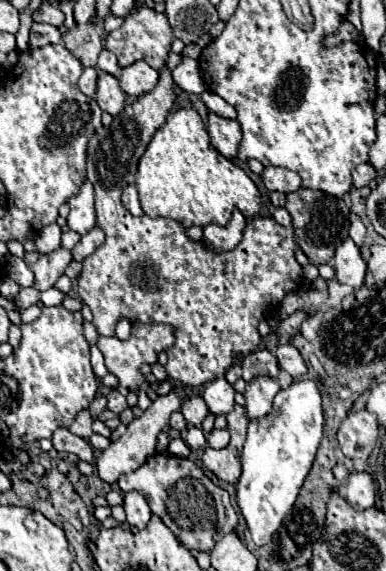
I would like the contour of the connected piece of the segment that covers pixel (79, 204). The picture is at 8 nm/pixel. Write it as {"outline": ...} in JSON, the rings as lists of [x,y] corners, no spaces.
{"outline":[[[85,182],[81,186],[81,192],[77,196],[73,196],[73,200],[69,200],[71,212],[67,216],[67,226],[77,232],[77,234],[87,234],[89,230],[95,228],[95,206],[93,206],[93,186],[89,182]]]}

